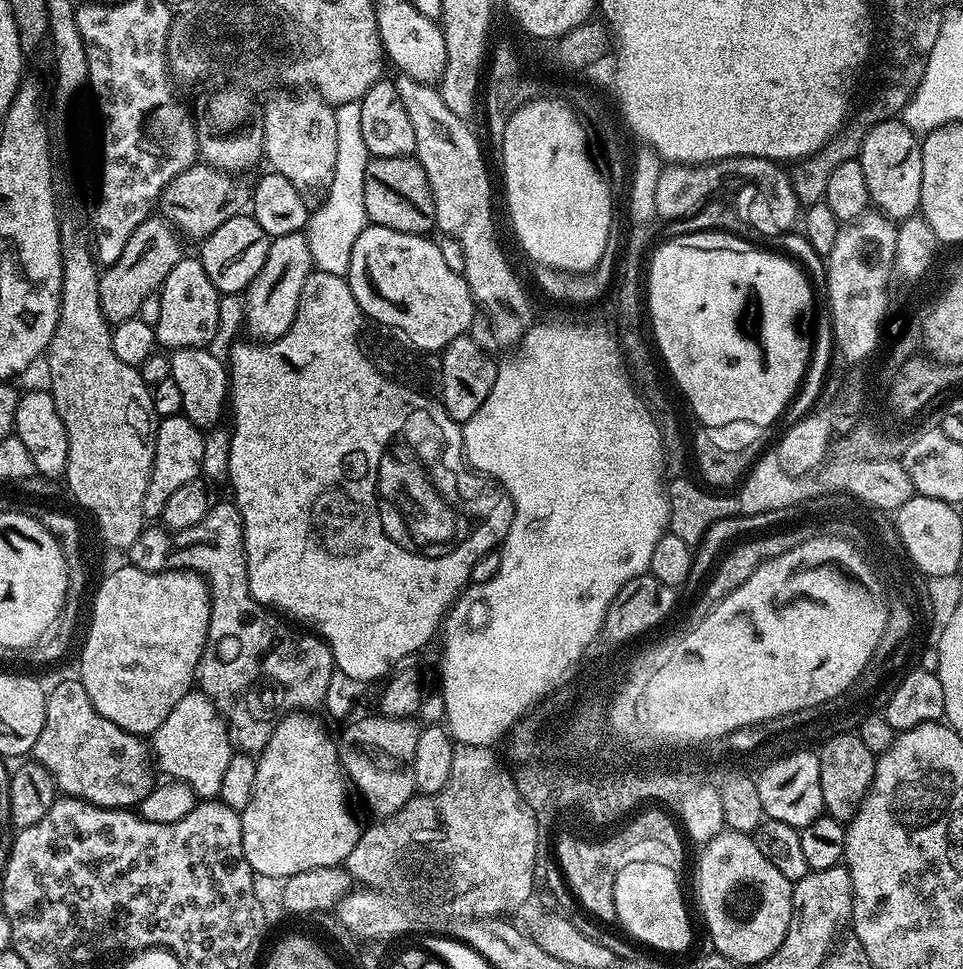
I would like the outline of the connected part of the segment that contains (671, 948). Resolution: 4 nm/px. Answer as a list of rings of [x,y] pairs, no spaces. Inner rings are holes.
[[[631,862],[630,866],[618,870],[618,878],[614,882],[616,920],[629,932],[627,935],[633,941],[641,940],[660,952],[684,952],[691,946],[692,928],[688,925],[688,908],[684,905],[684,892],[680,889],[679,879],[681,877],[674,870],[653,862]]]

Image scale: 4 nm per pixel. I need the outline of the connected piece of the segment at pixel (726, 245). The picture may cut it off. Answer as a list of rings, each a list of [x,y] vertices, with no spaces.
[[[693,234],[691,236],[676,236],[673,240],[661,243],[656,253],[651,253],[652,265],[646,268],[646,312],[651,318],[655,347],[658,349],[659,359],[666,369],[667,375],[676,379],[682,395],[688,399],[694,415],[700,419],[699,423],[705,428],[710,426],[726,426],[726,422],[754,422],[771,426],[775,420],[783,417],[787,407],[792,403],[810,363],[810,336],[804,333],[800,323],[804,315],[812,308],[812,294],[814,288],[809,281],[803,267],[793,262],[787,255],[775,256],[772,252],[756,252],[752,244],[744,244],[737,235],[731,234]]]

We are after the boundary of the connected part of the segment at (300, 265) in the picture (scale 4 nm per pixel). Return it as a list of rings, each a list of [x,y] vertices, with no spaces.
[[[303,232],[282,234],[270,239],[270,250],[266,250],[266,262],[262,270],[251,280],[242,293],[244,299],[244,324],[256,342],[271,342],[282,338],[298,314],[298,302],[306,278],[314,270],[310,246]]]

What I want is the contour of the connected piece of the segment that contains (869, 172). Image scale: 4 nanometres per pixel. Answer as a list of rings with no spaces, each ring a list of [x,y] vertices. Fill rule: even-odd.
[[[900,118],[876,120],[864,134],[864,141],[860,147],[858,159],[863,172],[866,173],[866,190],[871,203],[893,222],[899,222],[905,220],[908,216],[917,215],[920,206],[920,195],[922,194],[921,143],[921,137],[917,133],[911,132],[904,125],[903,119]]]

